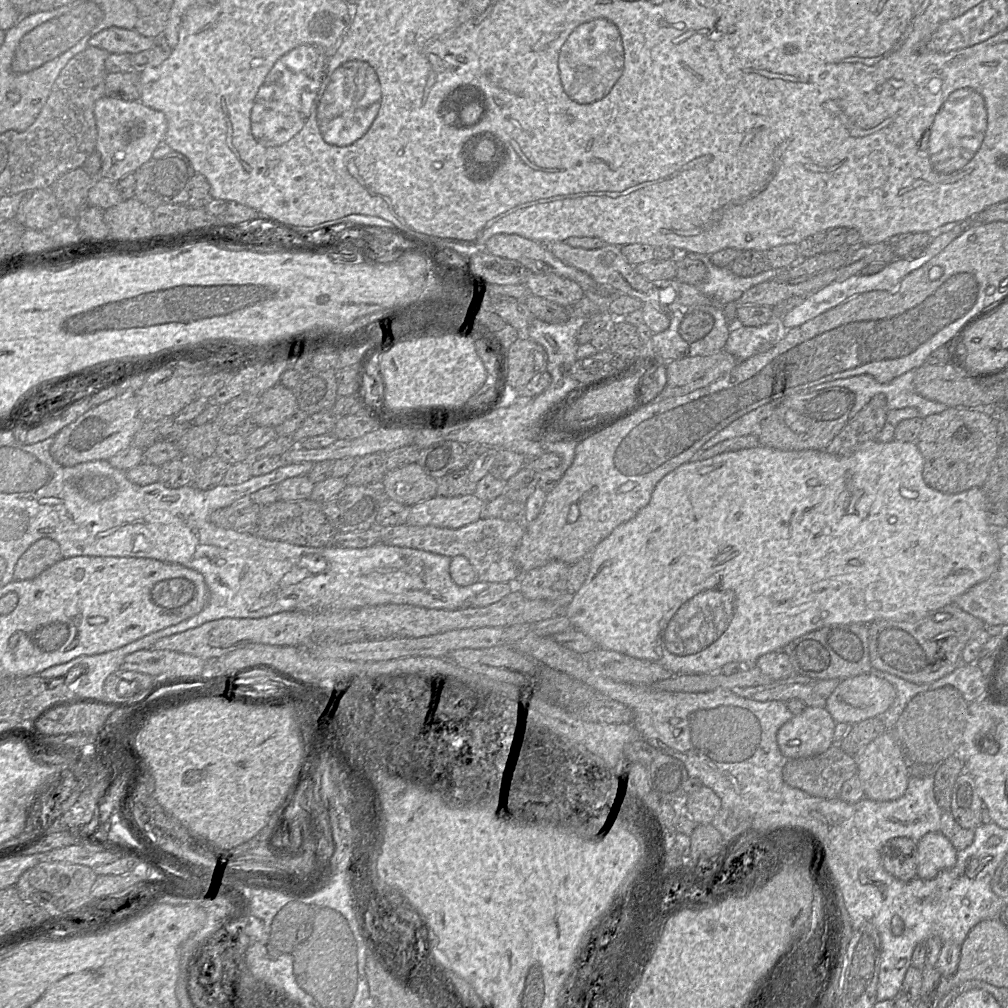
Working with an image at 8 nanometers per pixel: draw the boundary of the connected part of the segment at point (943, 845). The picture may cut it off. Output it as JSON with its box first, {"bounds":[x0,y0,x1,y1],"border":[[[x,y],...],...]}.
{"bounds":[917,831,957,880],"border":[[[940,831],[925,834],[917,842],[917,877],[930,880],[941,871],[953,868],[957,852]]]}

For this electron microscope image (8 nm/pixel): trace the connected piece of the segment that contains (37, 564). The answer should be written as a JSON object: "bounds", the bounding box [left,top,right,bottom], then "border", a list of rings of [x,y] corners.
{"bounds":[13,538,61,580],"border":[[[51,538],[34,542],[18,559],[13,573],[14,580],[30,580],[61,560],[58,543]]]}

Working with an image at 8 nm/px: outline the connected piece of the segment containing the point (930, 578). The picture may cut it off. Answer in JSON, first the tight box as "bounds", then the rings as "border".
{"bounds":[565,439,1001,674],"border":[[[877,439],[862,443],[849,455],[840,456],[828,453],[825,450],[806,449],[800,451],[778,450],[772,447],[758,445],[734,451],[727,451],[705,460],[692,459],[665,475],[655,486],[649,503],[644,506],[633,518],[618,525],[605,539],[603,539],[592,551],[590,568],[585,581],[578,591],[569,595],[569,602],[565,607],[565,615],[569,618],[572,627],[587,634],[597,645],[604,649],[616,650],[632,657],[650,660],[659,663],[674,674],[703,674],[720,672],[721,668],[729,662],[741,662],[743,664],[755,664],[762,655],[782,650],[794,639],[811,631],[834,624],[870,624],[879,620],[895,620],[916,622],[928,616],[930,613],[951,604],[961,594],[972,586],[986,580],[998,568],[1001,553],[995,539],[987,515],[987,498],[981,487],[973,487],[969,490],[947,494],[931,488],[923,478],[924,458],[916,442],[906,442],[893,439],[889,442],[880,442]]]}

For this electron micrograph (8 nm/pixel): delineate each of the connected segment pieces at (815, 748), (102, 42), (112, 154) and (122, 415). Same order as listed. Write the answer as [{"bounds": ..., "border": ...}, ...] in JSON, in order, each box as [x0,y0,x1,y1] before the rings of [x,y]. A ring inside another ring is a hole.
[{"bounds":[777,706,836,758],"border":[[[807,706],[777,732],[781,753],[789,758],[807,758],[824,753],[833,745],[836,722],[826,707]]]},{"bounds":[88,27,153,54],"border":[[[110,27],[92,36],[88,46],[112,54],[137,54],[152,47],[153,38],[139,34],[135,29]]]},{"bounds":[94,96,168,183],"border":[[[104,96],[94,106],[94,115],[97,127],[96,150],[102,161],[99,178],[108,182],[117,183],[123,177],[134,174],[142,165],[152,159],[157,146],[164,141],[168,124],[165,115],[157,110],[143,105],[140,101],[123,101]]]},{"bounds":[50,396,144,466],"border":[[[136,396],[113,398],[79,416],[62,428],[50,447],[53,459],[62,466],[75,466],[80,463],[110,459],[132,445],[134,435],[140,430],[144,420],[140,417]]]}]

